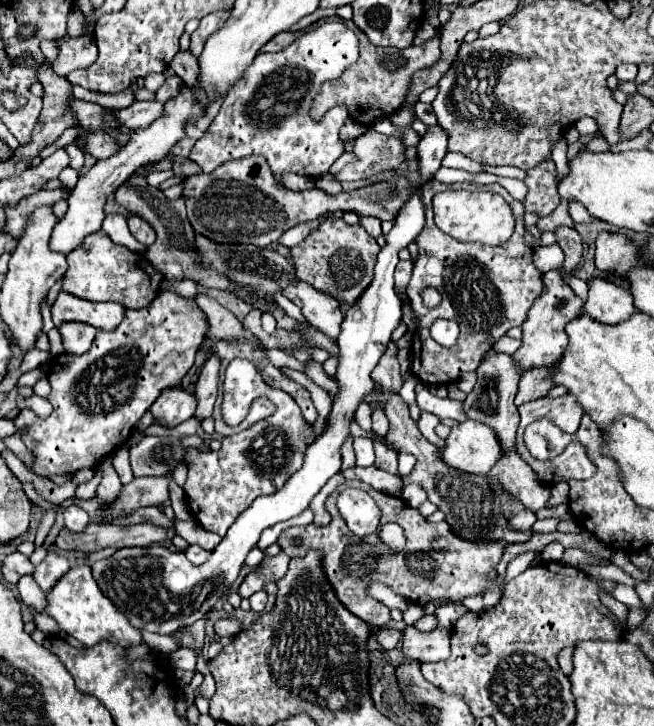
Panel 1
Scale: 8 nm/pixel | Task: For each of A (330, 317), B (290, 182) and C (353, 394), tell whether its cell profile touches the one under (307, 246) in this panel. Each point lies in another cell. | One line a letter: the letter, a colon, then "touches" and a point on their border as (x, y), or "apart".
A: touches (321, 290)
B: apart
C: touches (371, 279)

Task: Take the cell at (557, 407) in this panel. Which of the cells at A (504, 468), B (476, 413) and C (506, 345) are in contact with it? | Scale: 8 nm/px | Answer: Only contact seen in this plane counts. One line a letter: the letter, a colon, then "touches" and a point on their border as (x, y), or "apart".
A: touches (519, 456)
B: touches (517, 428)
C: apart

